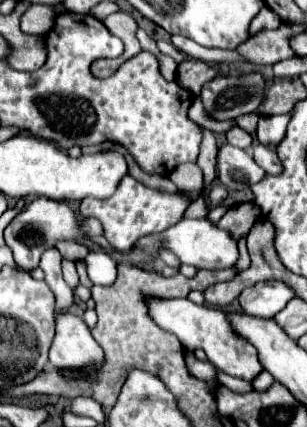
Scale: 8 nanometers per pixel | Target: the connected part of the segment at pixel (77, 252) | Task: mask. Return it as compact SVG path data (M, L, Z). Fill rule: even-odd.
M59 241L56 247L63 258L73 261L84 259L89 253L89 249L85 245L72 241Z

